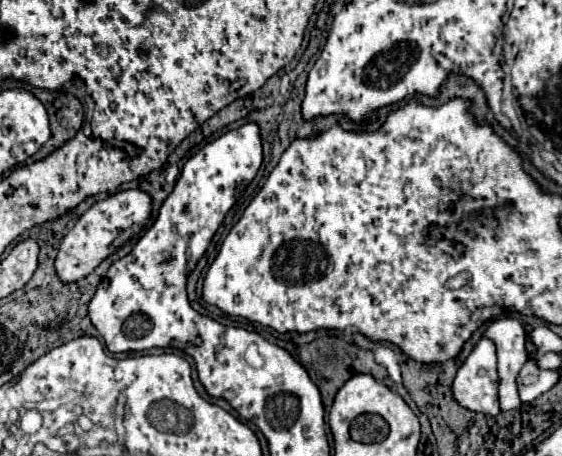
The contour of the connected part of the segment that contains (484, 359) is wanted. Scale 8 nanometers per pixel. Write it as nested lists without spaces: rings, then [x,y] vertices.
[[[481,339],[465,363],[459,367],[453,381],[453,397],[469,411],[499,415],[499,375],[497,355],[489,339]]]

